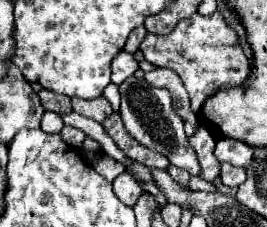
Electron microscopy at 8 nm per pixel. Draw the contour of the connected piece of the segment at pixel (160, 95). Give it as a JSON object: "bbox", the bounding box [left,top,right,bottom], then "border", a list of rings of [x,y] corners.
{"bbox":[120,76,202,176],"border":[[[130,76],[120,84],[120,96],[122,96],[122,104],[120,104],[122,122],[124,122],[126,130],[140,144],[164,154],[170,160],[170,164],[174,164],[178,168],[186,168],[192,176],[202,174],[200,164],[196,160],[196,152],[188,144],[188,136],[184,134],[182,120],[172,112],[172,98],[166,90],[148,84],[144,78]]]}

